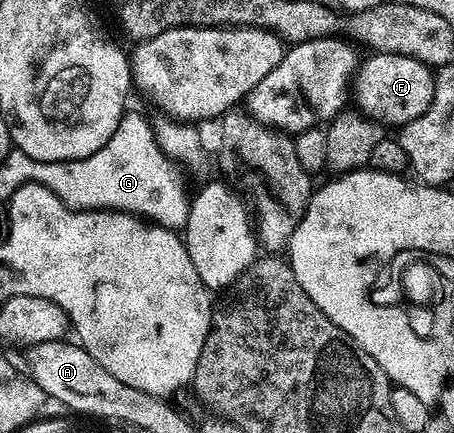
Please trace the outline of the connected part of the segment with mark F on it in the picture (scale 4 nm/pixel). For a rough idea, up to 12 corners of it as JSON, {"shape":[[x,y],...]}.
{"shape":[[372,53],[350,83],[355,110],[399,129],[430,109],[433,68]]}

